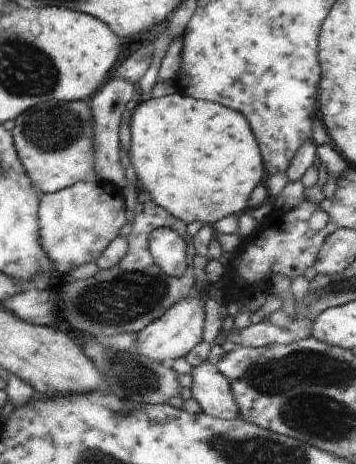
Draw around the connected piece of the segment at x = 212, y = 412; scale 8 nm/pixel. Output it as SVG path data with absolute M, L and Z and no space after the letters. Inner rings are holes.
M206 360L193 369L193 398L199 403L202 413L216 419L233 420L239 414L231 387L216 365Z

